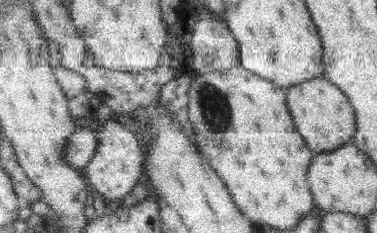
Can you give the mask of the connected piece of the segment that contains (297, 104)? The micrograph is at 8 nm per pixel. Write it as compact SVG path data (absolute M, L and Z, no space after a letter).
M324 77L308 80L294 88L288 88L289 110L293 114L298 132L305 137L313 152L323 153L353 143L358 118L349 96L332 81Z

